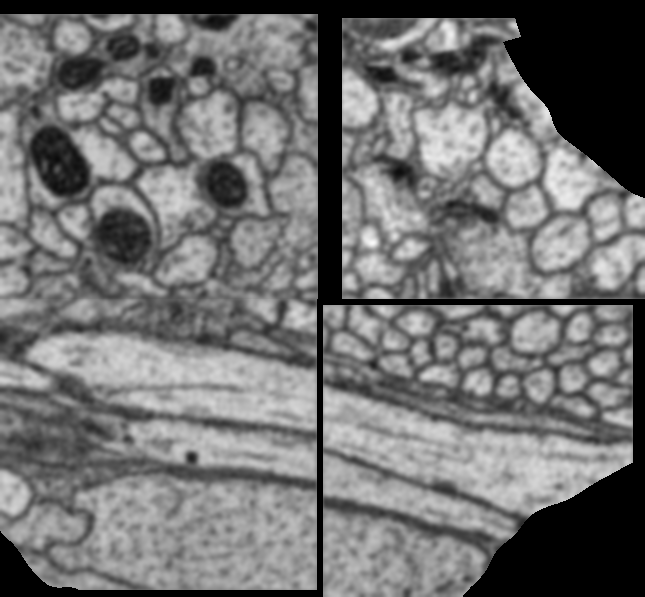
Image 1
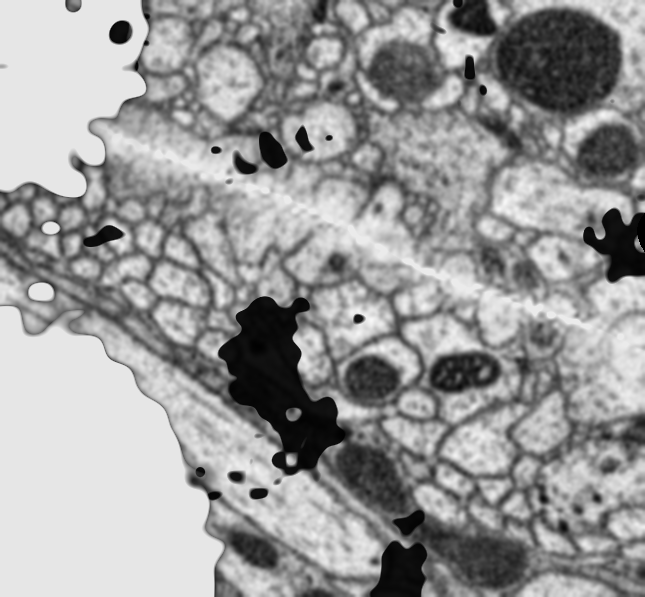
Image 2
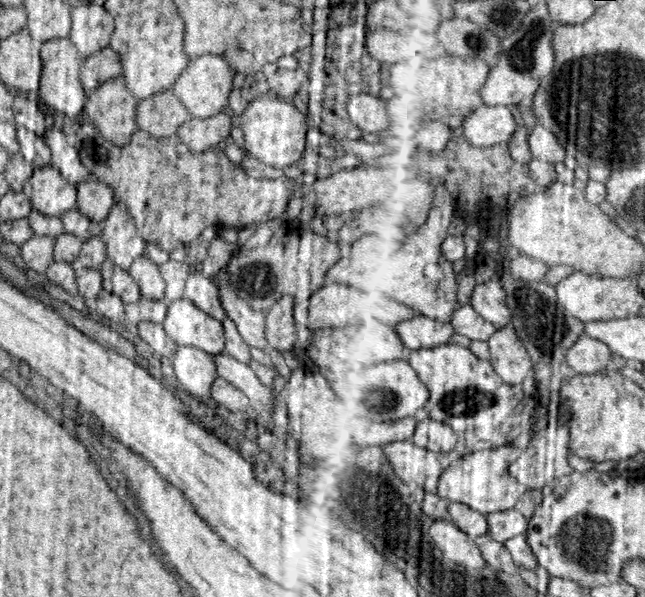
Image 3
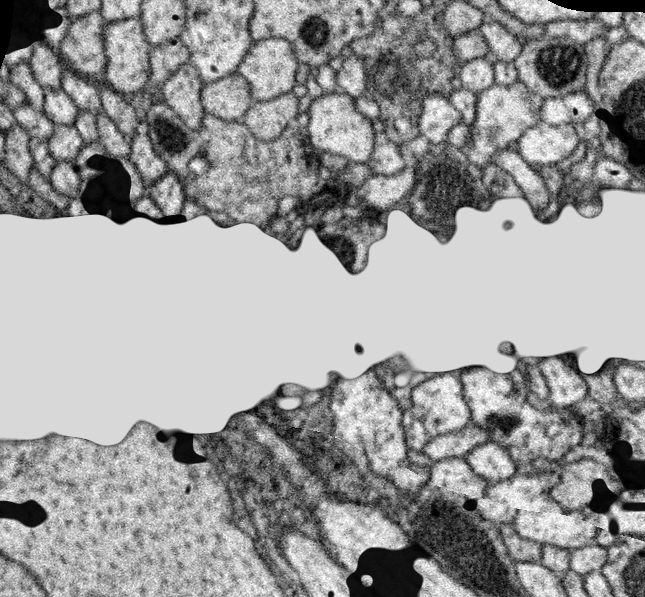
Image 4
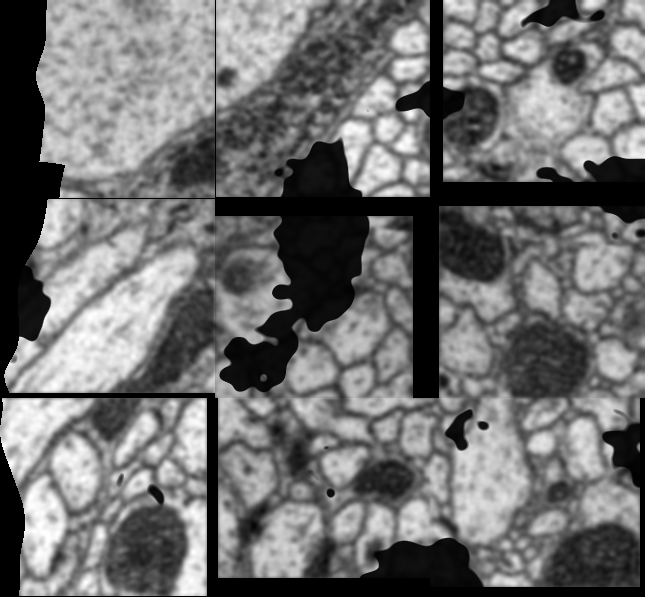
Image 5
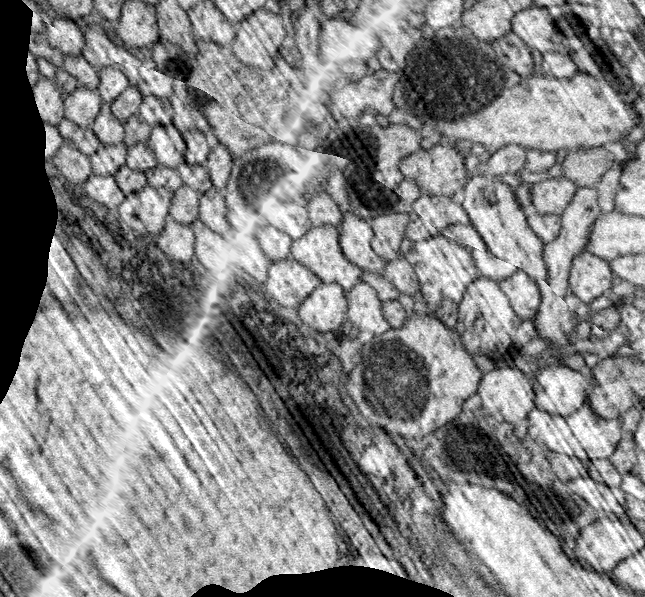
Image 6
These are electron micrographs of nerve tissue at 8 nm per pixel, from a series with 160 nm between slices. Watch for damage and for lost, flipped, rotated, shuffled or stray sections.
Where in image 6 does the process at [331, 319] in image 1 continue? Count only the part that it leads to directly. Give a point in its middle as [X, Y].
[320, 252]

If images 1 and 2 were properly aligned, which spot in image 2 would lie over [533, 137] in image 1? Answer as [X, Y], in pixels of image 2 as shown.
[173, 12]

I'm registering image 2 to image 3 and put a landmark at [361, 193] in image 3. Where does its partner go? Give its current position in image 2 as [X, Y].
[318, 143]

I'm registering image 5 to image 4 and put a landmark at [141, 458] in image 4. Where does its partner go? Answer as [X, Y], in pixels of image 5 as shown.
[253, 20]

